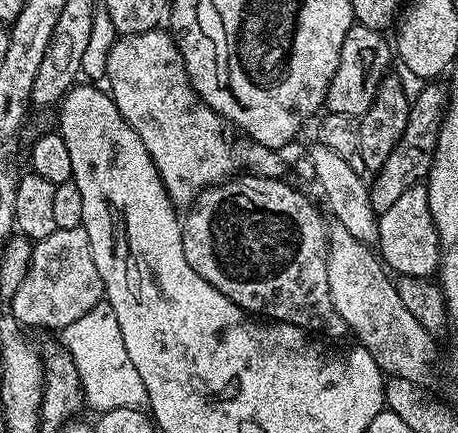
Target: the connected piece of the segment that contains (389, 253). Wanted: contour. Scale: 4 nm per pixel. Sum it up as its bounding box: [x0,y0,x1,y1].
[377,183,441,277]

